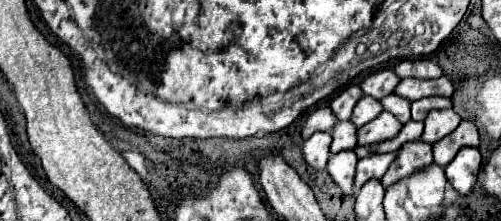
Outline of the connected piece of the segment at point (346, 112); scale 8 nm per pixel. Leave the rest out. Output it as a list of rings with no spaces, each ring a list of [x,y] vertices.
[[[350,84],[346,86],[340,94],[336,94],[330,102],[332,112],[338,116],[338,120],[350,120],[352,110],[356,106],[356,102],[362,98],[362,90],[358,84]]]

